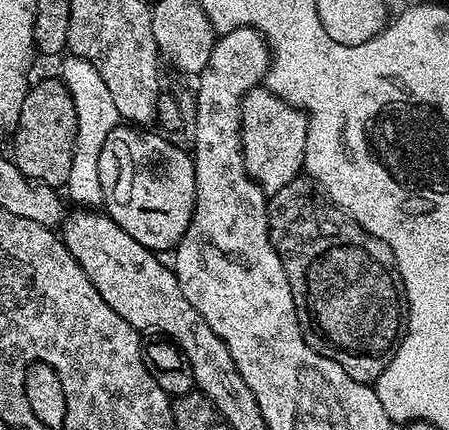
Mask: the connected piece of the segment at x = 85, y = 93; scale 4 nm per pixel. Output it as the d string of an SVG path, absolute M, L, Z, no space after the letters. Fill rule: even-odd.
M73 54L66 56L61 62L61 80L69 89L76 109L76 143L75 153L71 161L71 173L65 187L66 194L82 208L98 208L103 202L103 191L99 183L99 155L102 154L103 143L111 131L118 128L121 116L112 101L111 91L107 83L99 76L99 71L82 57ZM68 192L68 193L67 193Z

